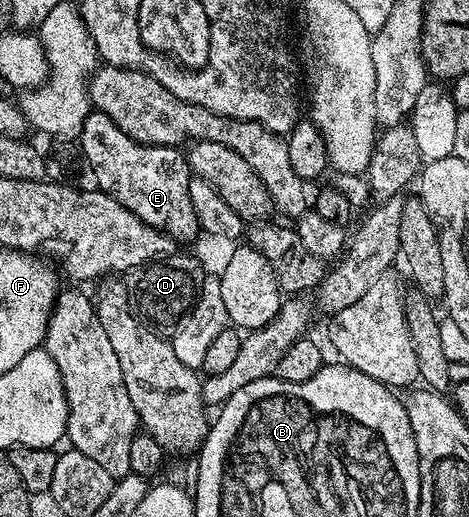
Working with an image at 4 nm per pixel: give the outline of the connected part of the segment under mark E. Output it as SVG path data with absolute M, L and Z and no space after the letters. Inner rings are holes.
M96 109L90 110L83 121L79 145L93 170L93 179L97 182L94 184L131 209L139 221L165 232L175 241L197 238L199 228L189 193L189 160L178 148L147 147L137 143L127 137L107 113Z

